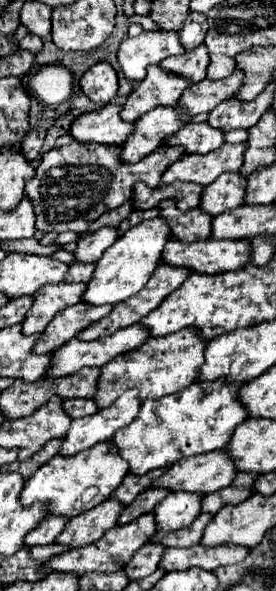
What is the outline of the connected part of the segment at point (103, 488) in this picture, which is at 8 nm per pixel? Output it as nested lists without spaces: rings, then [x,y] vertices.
[[[106,440],[76,456],[58,454],[46,464],[42,464],[42,468],[38,468],[34,476],[30,476],[28,482],[24,484],[20,502],[24,506],[30,506],[34,502],[46,502],[50,504],[50,514],[72,518],[110,498],[110,494],[120,486],[126,474],[128,462],[122,460],[116,444],[112,440]]]

